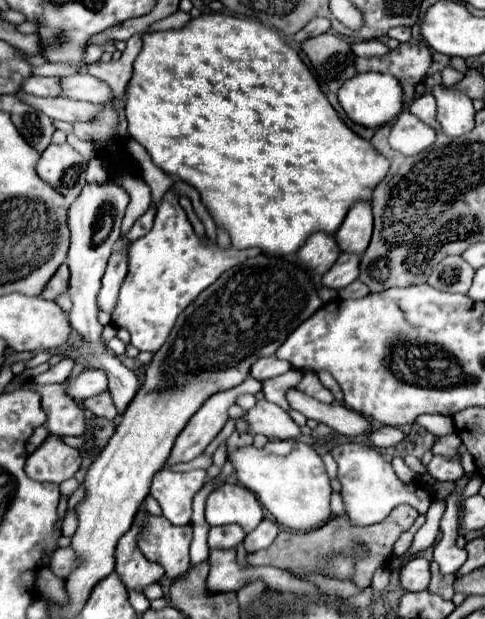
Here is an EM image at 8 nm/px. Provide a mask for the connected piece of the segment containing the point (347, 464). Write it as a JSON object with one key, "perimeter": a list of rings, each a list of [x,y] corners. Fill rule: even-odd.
{"perimeter":[[[347,442],[341,446],[335,446],[331,450],[331,456],[335,458],[339,466],[339,482],[341,482],[341,496],[347,506],[347,514],[353,526],[371,526],[375,522],[381,522],[395,506],[397,502],[413,506],[419,514],[426,514],[432,503],[432,495],[425,490],[423,484],[413,482],[413,484],[403,484],[395,476],[393,468],[385,458],[373,448],[373,446],[363,446],[355,442]]]}

